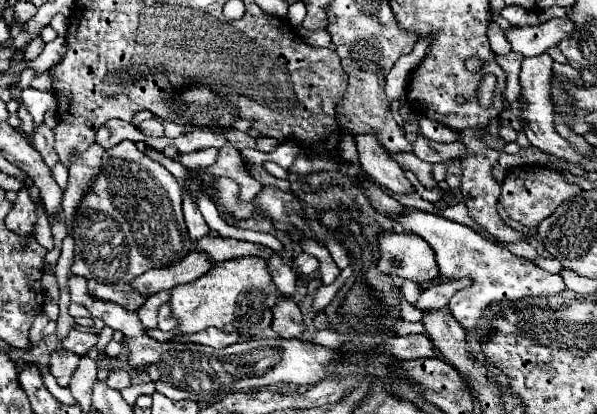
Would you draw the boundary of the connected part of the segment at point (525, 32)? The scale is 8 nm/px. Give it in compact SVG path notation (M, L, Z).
M552 18L540 26L522 26L506 32L506 38L514 52L520 52L522 56L540 56L548 48L558 46L566 36L574 32L574 22L564 18Z

